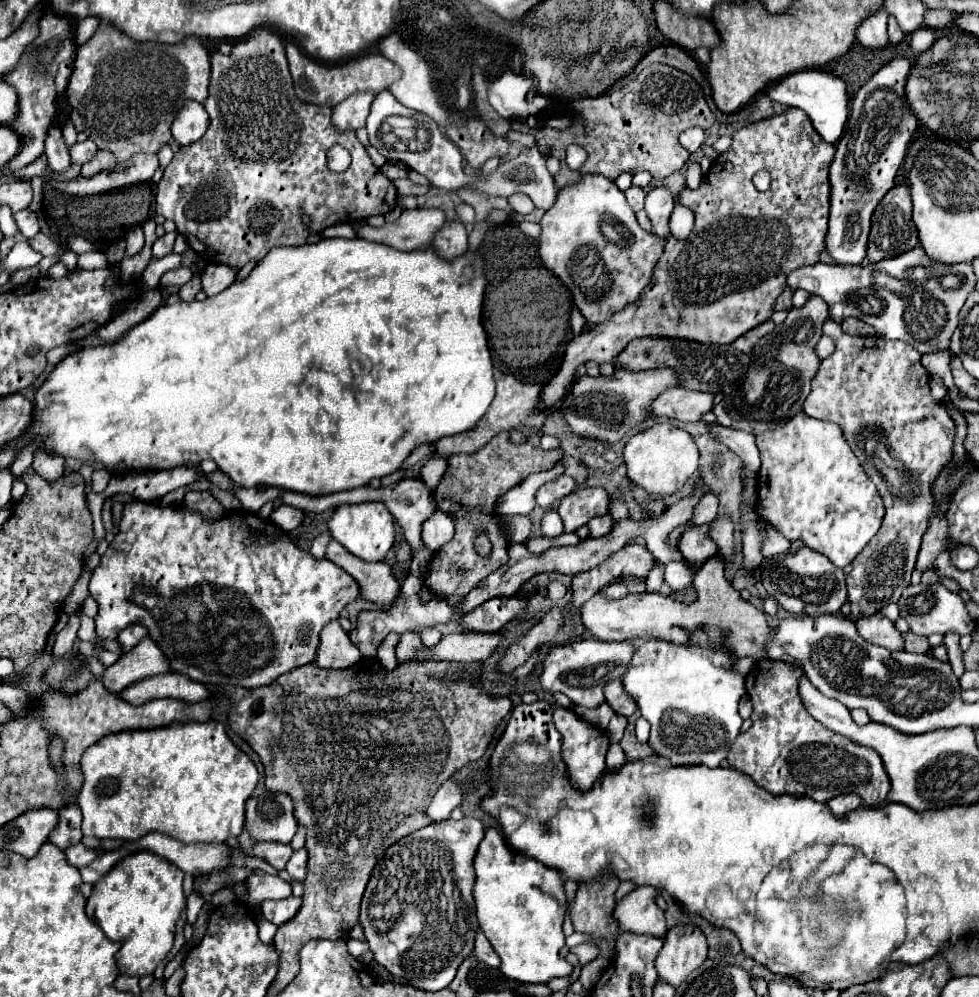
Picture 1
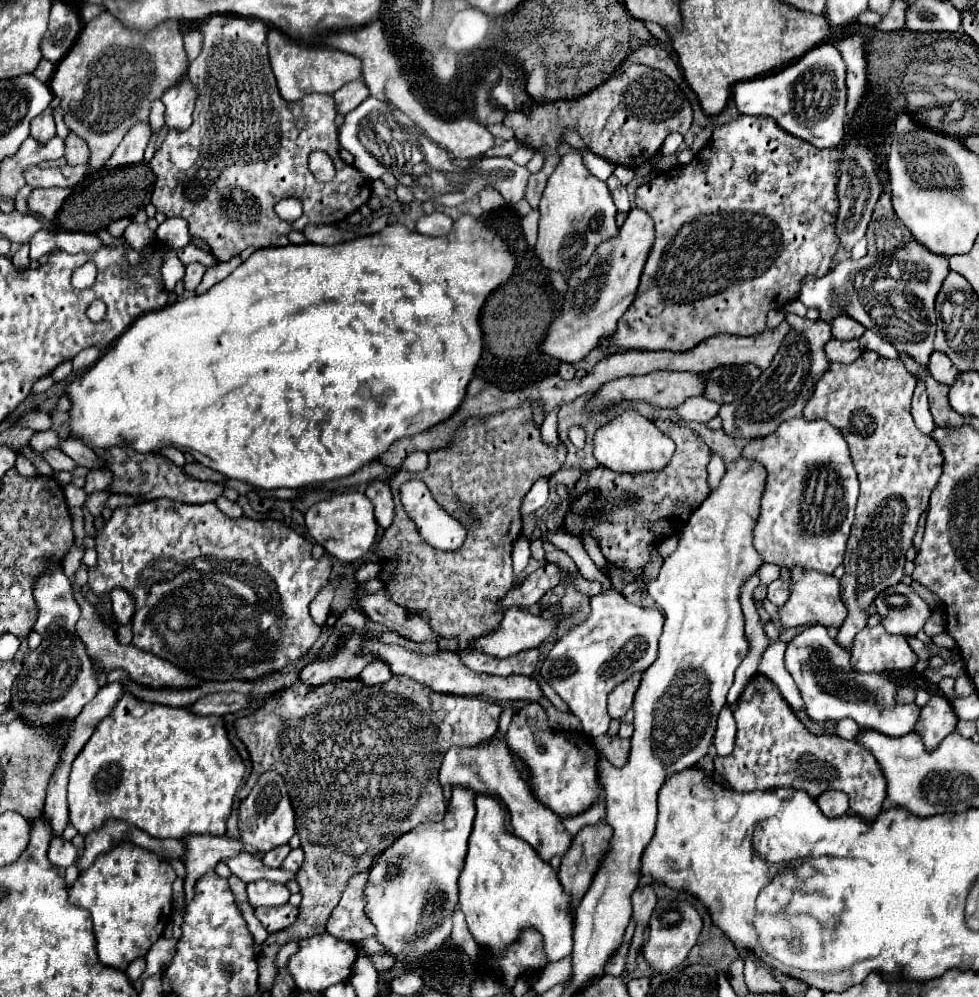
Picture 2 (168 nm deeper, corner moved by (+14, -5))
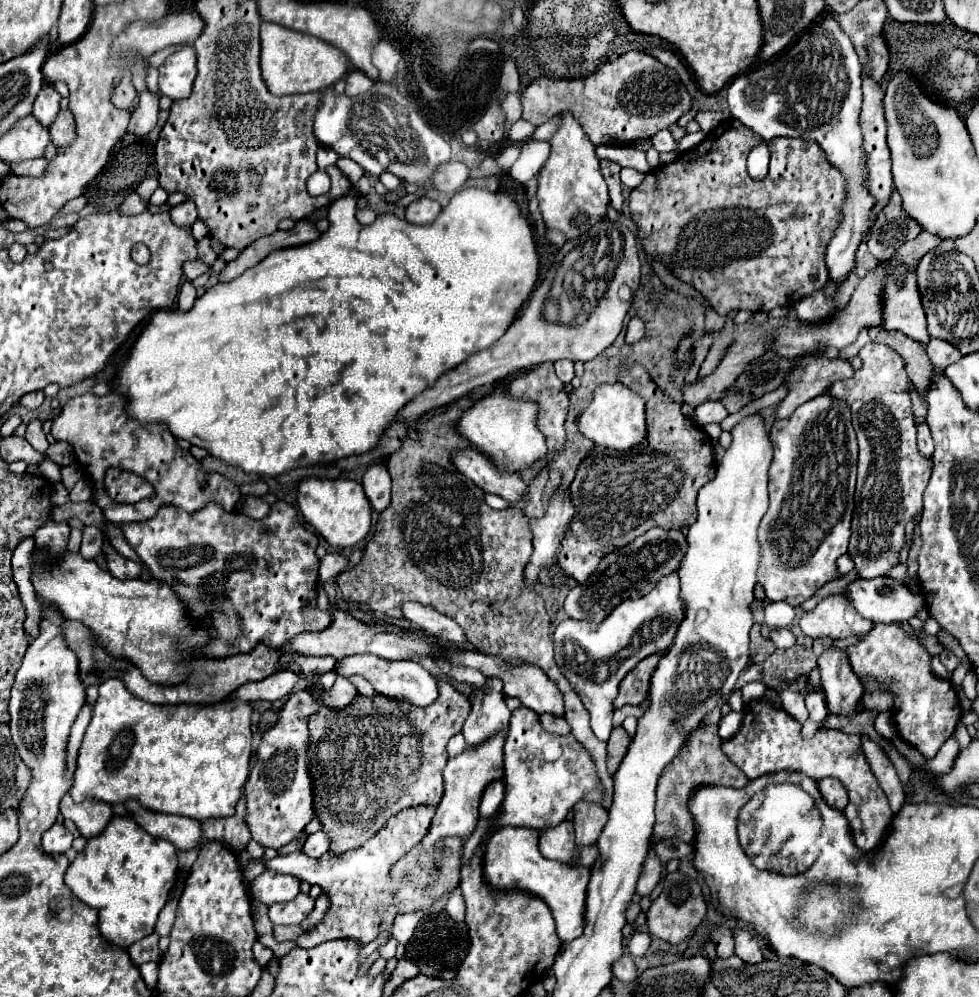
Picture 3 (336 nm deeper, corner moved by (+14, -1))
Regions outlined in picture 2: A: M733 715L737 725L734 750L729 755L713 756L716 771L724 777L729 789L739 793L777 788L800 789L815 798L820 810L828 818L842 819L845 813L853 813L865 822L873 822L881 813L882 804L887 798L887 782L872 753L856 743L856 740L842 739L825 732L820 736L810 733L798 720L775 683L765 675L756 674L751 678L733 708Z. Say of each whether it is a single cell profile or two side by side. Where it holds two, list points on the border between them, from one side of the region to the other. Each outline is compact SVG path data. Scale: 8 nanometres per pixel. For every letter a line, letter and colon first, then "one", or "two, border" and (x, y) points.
A: two, border (815, 798), (826, 790), (841, 790), (848, 797), (848, 809), (850, 812)

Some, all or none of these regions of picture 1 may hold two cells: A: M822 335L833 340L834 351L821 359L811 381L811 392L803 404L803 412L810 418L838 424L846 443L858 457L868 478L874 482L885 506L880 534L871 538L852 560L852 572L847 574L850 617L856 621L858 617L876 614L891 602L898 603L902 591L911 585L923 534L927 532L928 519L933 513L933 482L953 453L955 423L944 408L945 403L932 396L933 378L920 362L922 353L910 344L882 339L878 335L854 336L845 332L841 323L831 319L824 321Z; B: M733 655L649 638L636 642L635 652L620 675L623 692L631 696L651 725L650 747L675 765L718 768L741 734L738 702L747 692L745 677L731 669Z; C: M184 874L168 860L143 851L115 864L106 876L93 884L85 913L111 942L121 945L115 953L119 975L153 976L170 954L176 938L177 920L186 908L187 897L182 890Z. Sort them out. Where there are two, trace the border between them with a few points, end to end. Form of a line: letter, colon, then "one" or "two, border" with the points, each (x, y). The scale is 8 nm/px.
A: one
B: one
C: one

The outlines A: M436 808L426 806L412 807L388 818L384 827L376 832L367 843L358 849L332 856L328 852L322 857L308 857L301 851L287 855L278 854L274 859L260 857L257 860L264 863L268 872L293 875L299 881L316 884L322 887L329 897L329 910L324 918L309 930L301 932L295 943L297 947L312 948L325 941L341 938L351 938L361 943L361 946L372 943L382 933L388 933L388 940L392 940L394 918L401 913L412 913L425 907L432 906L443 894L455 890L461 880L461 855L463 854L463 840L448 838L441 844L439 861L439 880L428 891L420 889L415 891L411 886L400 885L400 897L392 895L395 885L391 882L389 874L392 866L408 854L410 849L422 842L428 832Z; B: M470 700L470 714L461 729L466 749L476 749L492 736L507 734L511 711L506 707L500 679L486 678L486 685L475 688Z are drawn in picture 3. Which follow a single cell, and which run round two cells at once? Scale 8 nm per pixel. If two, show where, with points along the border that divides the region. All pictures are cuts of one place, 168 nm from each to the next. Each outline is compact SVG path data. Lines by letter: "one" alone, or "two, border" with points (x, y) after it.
A: one
B: one

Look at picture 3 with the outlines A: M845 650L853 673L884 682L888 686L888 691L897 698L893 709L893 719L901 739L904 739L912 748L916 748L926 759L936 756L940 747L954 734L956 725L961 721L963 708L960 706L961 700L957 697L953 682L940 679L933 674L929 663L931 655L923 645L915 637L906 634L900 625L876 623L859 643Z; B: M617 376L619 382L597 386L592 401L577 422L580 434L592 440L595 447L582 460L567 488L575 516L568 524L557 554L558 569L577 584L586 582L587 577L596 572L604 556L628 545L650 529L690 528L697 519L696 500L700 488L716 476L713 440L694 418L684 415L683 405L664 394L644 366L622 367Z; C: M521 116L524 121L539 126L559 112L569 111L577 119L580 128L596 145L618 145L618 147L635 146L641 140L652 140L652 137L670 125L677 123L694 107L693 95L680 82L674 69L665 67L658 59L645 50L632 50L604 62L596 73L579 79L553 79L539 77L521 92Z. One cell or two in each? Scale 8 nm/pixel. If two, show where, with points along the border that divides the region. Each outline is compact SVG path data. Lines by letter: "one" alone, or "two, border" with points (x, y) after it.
A: one
B: two, border (619, 382), (644, 399), (647, 436), (638, 444), (620, 451), (602, 445), (595, 446)
C: one

